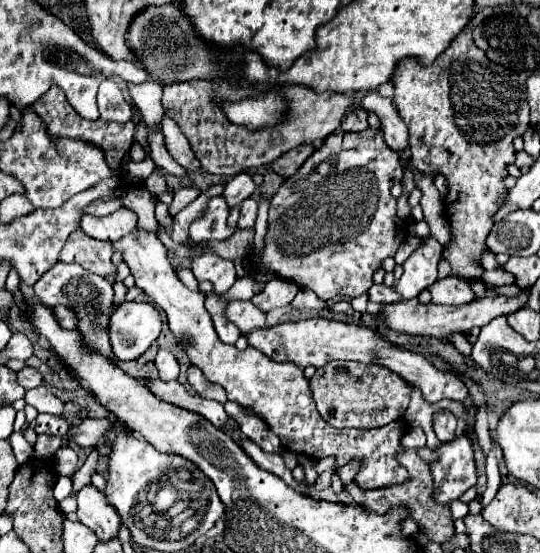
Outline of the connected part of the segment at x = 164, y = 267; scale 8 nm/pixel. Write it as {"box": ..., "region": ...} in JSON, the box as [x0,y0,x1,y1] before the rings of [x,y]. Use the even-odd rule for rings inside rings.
{"box":[115,231,409,489],"region":[[[131,231],[131,235],[115,241],[115,251],[123,253],[123,259],[135,277],[135,285],[141,287],[151,297],[151,301],[167,313],[175,339],[189,337],[189,341],[183,345],[189,361],[197,365],[211,383],[223,385],[229,401],[237,401],[241,407],[251,407],[263,421],[267,421],[267,425],[281,439],[287,451],[313,459],[335,455],[337,467],[343,467],[353,457],[359,457],[363,461],[357,475],[361,489],[379,489],[409,479],[407,471],[395,459],[395,453],[401,451],[399,439],[407,431],[405,425],[399,425],[395,421],[379,429],[331,427],[315,409],[309,381],[305,379],[301,369],[297,369],[293,363],[275,363],[255,347],[239,351],[235,345],[225,345],[217,337],[213,321],[205,309],[205,295],[189,291],[179,281],[177,273],[169,265],[165,245],[153,233]]]}

